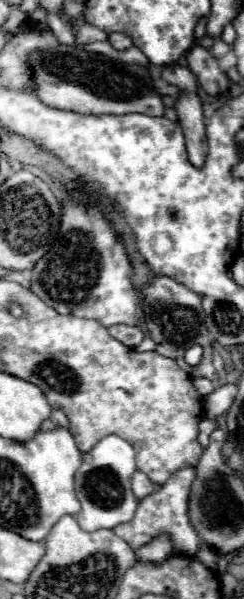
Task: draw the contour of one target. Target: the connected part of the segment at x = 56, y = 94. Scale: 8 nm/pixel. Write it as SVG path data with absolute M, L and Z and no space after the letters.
M59 44L47 50L35 50L29 56L33 68L33 94L47 106L93 114L93 116L123 116L123 114L145 114L145 116L163 116L165 106L161 96L155 92L151 82L149 66L125 64L121 60L111 60L103 54L79 50L75 46Z

